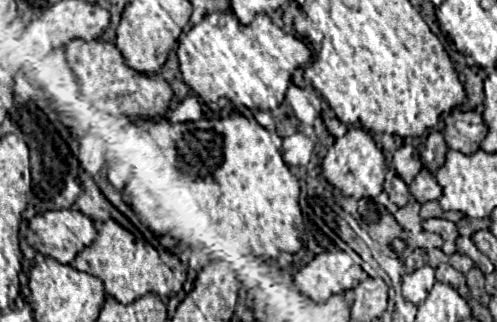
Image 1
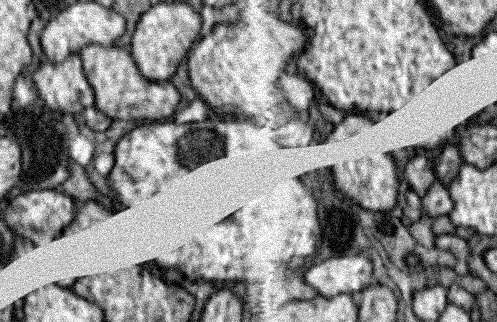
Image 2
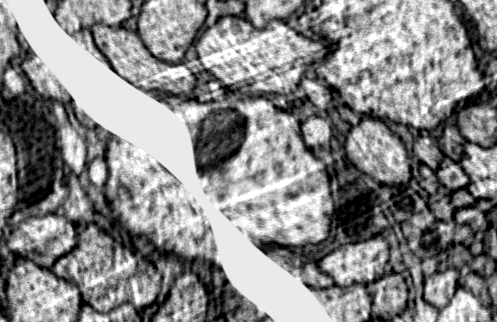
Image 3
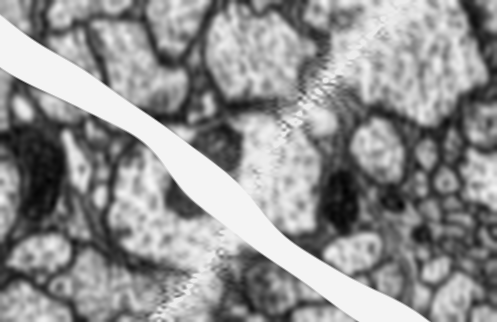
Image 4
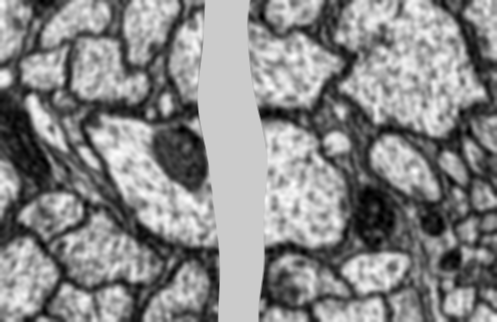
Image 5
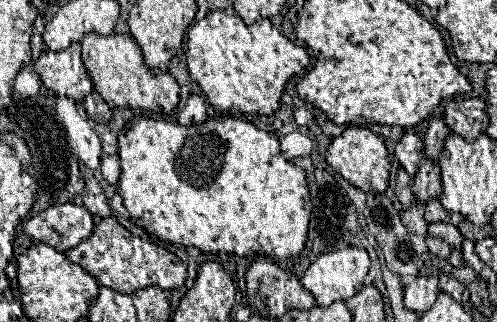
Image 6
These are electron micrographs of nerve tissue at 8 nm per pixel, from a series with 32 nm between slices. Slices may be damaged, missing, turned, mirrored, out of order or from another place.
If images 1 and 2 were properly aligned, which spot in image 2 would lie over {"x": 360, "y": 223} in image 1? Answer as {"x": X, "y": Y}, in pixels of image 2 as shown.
{"x": 376, "y": 235}

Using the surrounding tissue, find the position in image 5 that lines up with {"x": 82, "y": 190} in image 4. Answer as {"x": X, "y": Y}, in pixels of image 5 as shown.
{"x": 65, "y": 151}

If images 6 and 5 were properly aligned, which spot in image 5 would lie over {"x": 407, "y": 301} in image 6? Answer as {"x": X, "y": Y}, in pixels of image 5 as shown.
{"x": 445, "y": 305}

